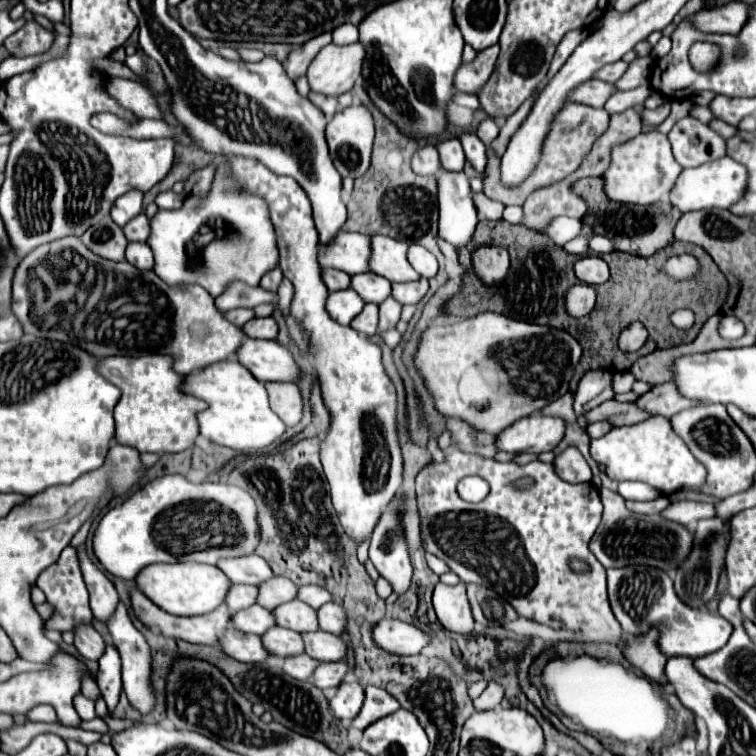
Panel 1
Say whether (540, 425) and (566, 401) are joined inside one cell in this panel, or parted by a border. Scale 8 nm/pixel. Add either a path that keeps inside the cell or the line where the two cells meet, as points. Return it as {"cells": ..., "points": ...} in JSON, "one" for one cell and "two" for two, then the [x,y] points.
{"cells":"two","points":[[539,412],[543,413],[544,416],[560,417],[561,419],[564,419],[566,423]]}

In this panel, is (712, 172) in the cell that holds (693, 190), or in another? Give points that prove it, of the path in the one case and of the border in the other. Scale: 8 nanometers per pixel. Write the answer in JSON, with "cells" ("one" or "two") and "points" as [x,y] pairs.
{"cells":"one","points":[[699,177]]}

